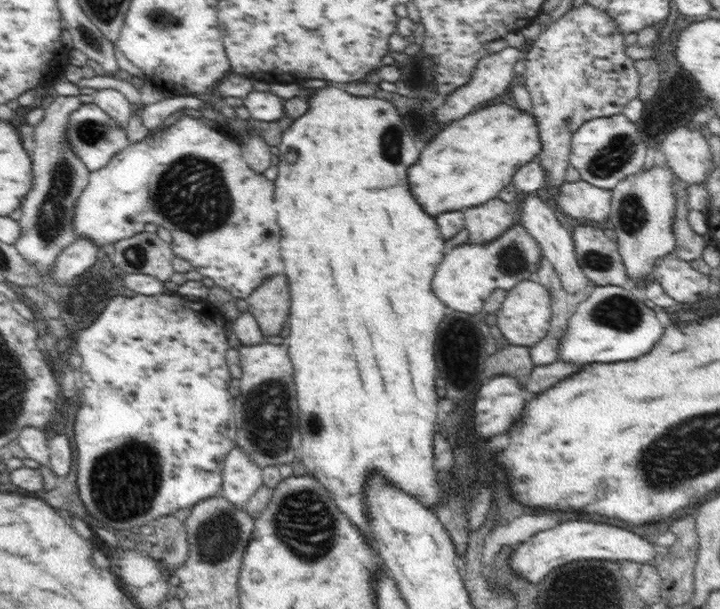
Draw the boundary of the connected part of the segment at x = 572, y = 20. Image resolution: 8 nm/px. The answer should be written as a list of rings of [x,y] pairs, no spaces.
[[[584,4],[545,26],[525,54],[525,87],[531,96],[530,113],[536,119],[541,142],[536,160],[545,172],[550,192],[566,182],[571,138],[576,129],[593,118],[623,114],[624,106],[638,96],[635,61],[624,53],[623,40],[623,32],[609,14]]]

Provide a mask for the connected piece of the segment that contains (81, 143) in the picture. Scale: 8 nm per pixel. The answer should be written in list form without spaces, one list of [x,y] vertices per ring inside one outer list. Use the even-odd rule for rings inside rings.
[[[84,103],[78,110],[72,112],[66,125],[65,136],[76,156],[90,172],[104,168],[116,153],[130,144],[126,137],[126,128],[118,126],[105,110],[94,103]]]

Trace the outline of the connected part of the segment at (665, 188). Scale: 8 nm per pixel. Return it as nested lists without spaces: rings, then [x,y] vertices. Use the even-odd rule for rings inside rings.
[[[654,165],[651,169],[640,170],[618,182],[611,194],[609,220],[618,237],[617,247],[628,279],[640,282],[653,274],[661,257],[673,253],[676,237],[672,233],[672,221],[676,214],[673,180],[676,174],[668,167]]]

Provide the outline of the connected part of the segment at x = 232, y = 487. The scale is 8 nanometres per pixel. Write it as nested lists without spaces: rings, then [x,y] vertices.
[[[239,446],[228,452],[223,466],[221,495],[243,508],[262,483],[262,469]]]

